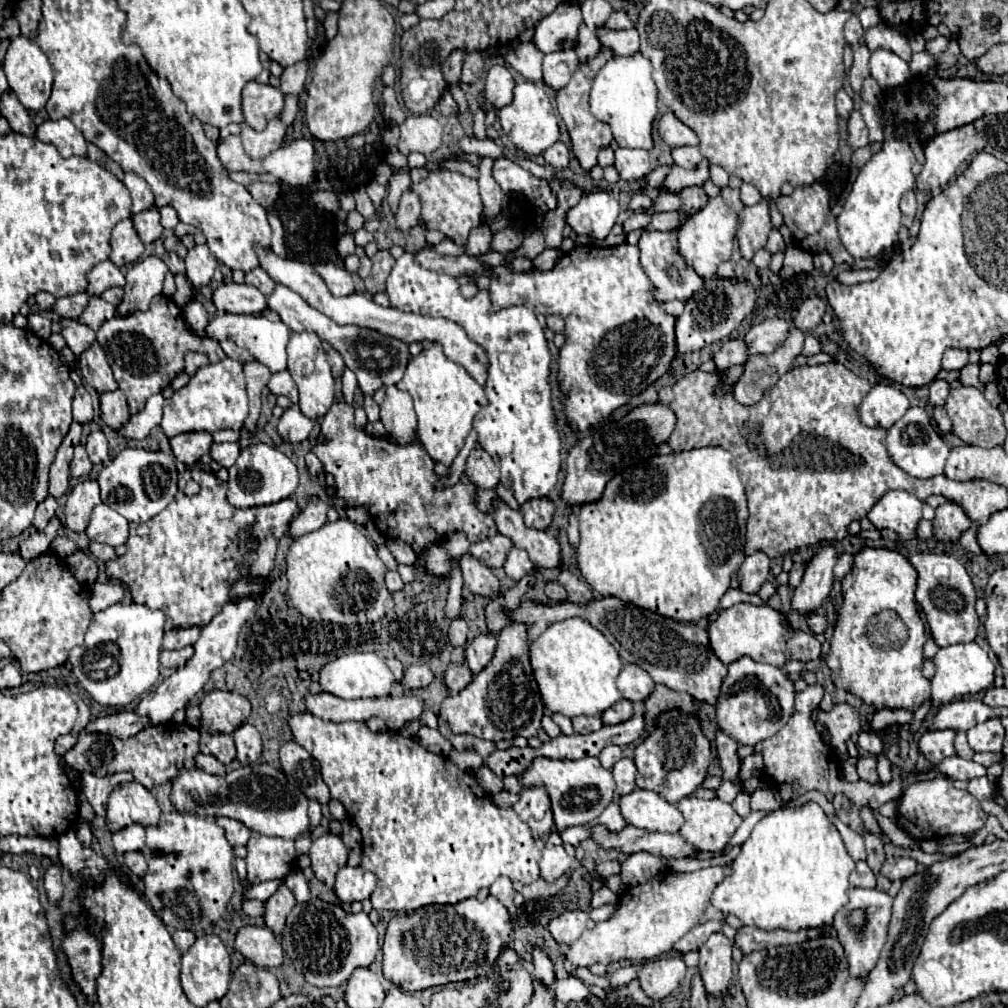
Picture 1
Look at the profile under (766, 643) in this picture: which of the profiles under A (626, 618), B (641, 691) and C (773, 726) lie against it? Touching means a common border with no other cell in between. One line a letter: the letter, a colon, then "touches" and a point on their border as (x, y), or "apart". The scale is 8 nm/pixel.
A: touches (712, 650)
B: apart
C: touches (756, 661)

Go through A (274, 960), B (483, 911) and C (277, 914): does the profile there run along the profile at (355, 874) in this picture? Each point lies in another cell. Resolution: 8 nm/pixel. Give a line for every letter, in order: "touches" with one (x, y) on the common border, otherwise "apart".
A: apart
B: apart
C: apart

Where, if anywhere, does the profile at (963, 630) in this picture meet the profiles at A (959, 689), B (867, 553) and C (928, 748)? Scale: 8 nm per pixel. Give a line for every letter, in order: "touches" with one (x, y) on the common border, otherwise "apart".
A: touches (957, 643)
B: touches (916, 582)
C: apart

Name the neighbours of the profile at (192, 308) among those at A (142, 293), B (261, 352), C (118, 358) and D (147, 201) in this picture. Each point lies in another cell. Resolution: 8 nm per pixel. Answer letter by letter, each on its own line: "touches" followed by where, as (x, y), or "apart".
A: apart
B: touches (206, 326)
C: touches (189, 327)
D: apart

